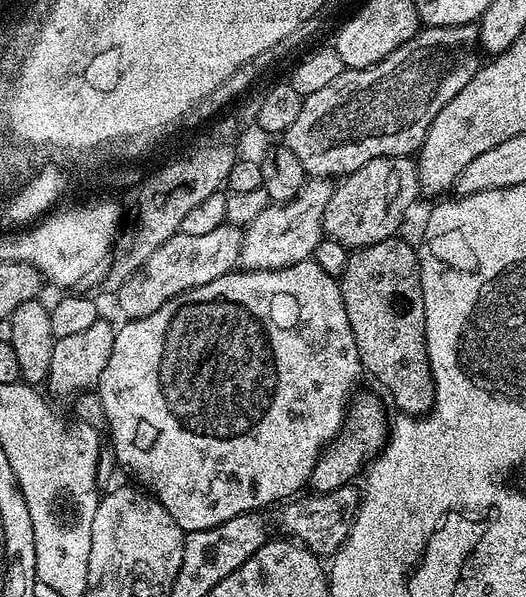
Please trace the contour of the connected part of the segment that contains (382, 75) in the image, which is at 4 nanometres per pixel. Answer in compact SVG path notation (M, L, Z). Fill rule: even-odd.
M475 26L466 27L429 27L416 32L416 36L410 41L406 41L398 49L394 49L394 53L390 53L382 61L378 61L369 67L357 67L355 69L345 69L338 77L334 77L334 81L330 81L330 85L326 85L322 89L318 89L318 93L310 93L303 96L301 112L290 125L288 131L282 135L283 146L290 149L290 153L294 153L294 157L298 157L298 161L302 161L302 169L305 176L315 177L318 179L335 180L337 177L348 176L356 169L361 169L362 165L374 158L394 158L396 156L415 156L419 152L421 145L424 143L426 133L430 129L430 125L434 121L434 117L438 117L438 113L442 113L442 108L446 106L453 97L458 97L458 93L462 93L462 89L466 89L466 85L470 85L470 81L475 77L477 71L482 66L481 52L478 50L478 31Z

